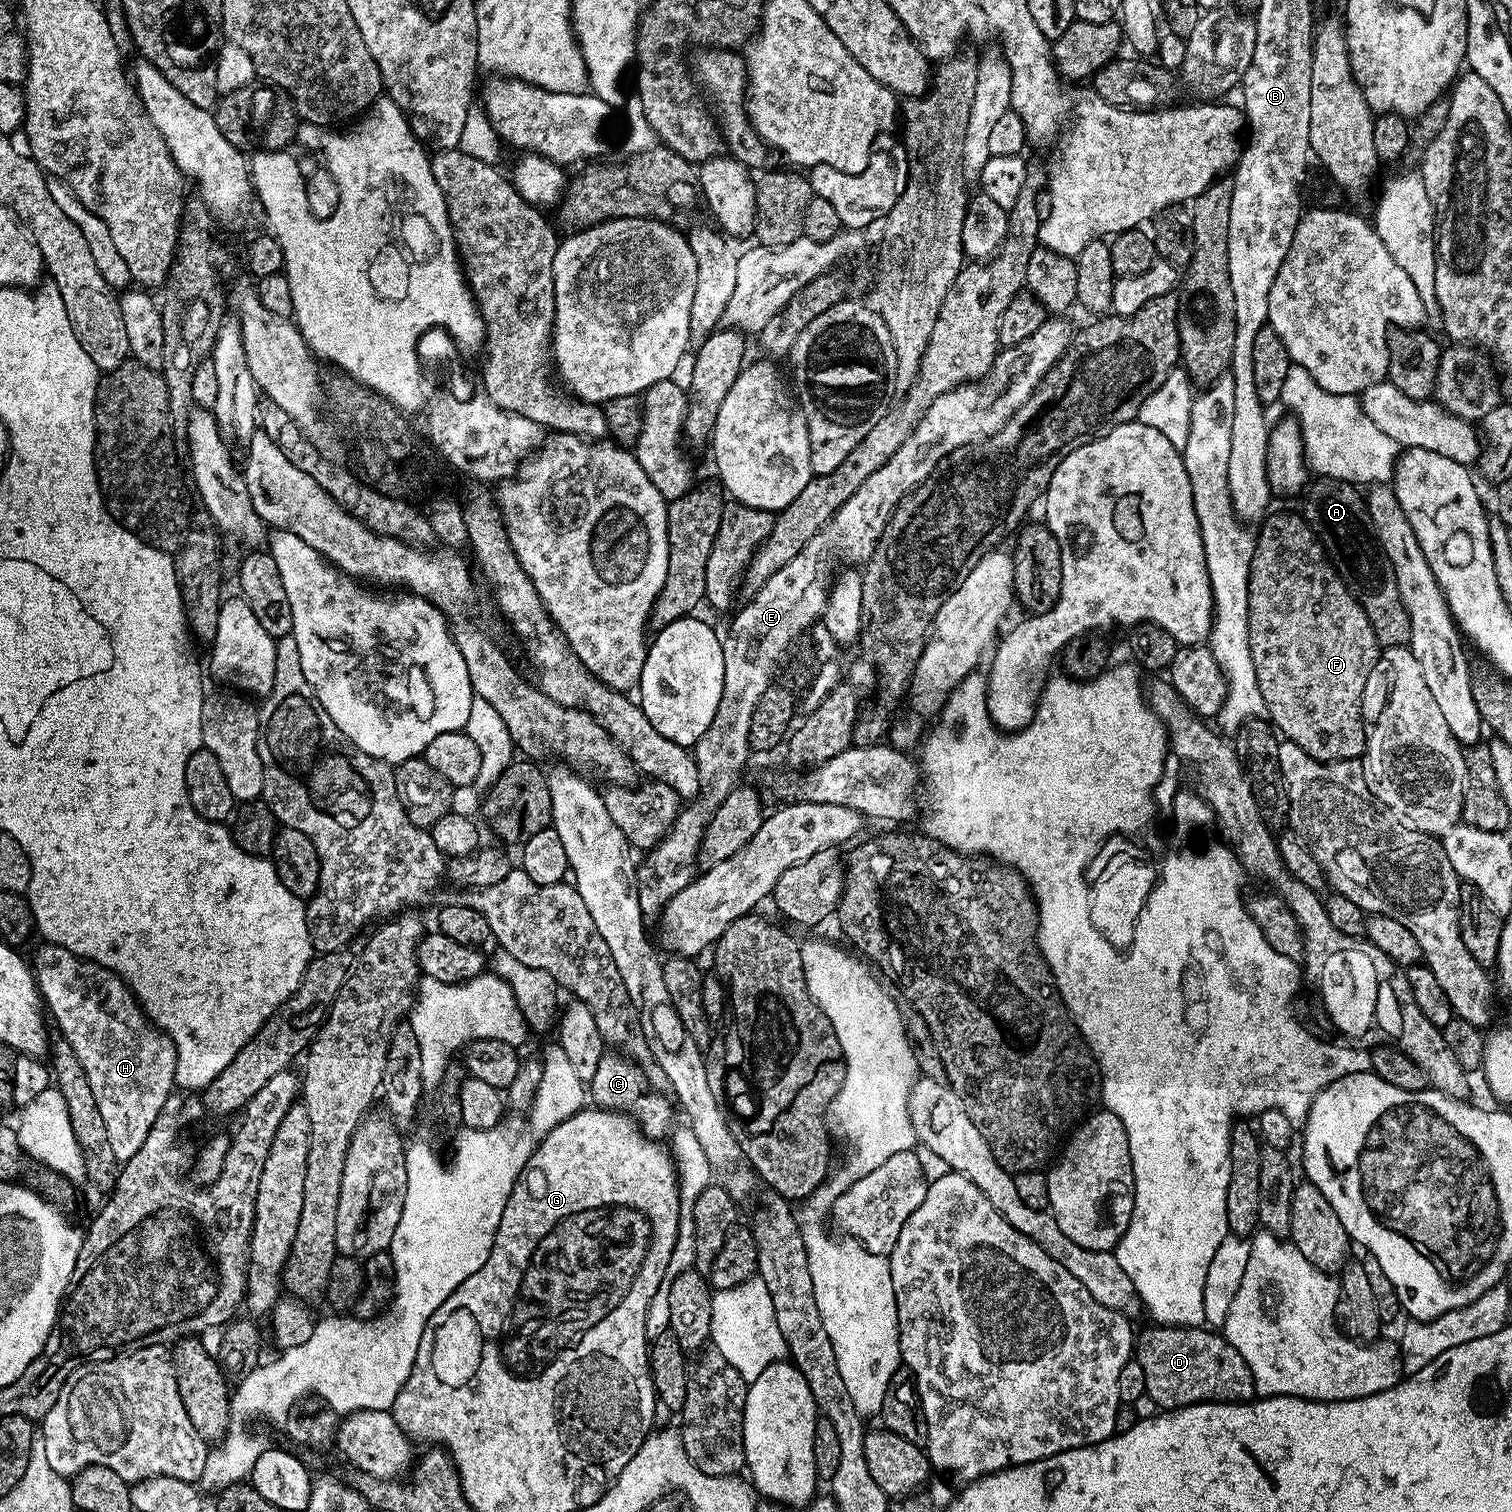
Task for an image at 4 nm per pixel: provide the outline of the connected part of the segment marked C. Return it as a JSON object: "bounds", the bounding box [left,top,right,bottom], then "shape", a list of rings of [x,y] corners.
{"bounds":[590,1050,674,1142],"shape":[[[615,1050],[605,1051],[598,1062],[598,1070],[594,1070],[594,1078],[590,1082],[591,1103],[608,1112],[622,1112],[631,1116],[648,1139],[660,1142],[669,1135],[674,1126],[672,1121],[674,1104],[662,1093],[655,1092],[652,1088],[644,1089],[644,1080],[646,1081],[645,1069],[636,1061],[629,1060],[627,1056]]]}

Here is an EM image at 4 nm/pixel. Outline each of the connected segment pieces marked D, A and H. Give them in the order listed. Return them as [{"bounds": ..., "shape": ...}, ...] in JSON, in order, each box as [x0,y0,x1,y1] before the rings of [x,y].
[{"bounds":[1134,1326,1257,1410],"shape":[[[1151,1326],[1139,1329],[1134,1340],[1134,1359],[1146,1373],[1146,1393],[1160,1410],[1191,1404],[1242,1404],[1257,1395],[1256,1383],[1246,1358],[1234,1350],[1223,1334],[1207,1327]]]},{"bounds":[1302,478,1410,648],"shape":[[[1316,478],[1307,485],[1302,499],[1305,500],[1302,509],[1304,521],[1324,547],[1324,555],[1331,560],[1333,568],[1344,579],[1344,585],[1362,606],[1366,618],[1370,618],[1376,643],[1384,648],[1405,647],[1410,638],[1410,618],[1398,594],[1394,570],[1384,557],[1384,551],[1372,537],[1368,505],[1361,489],[1345,480]]]},{"bounds":[30,944,174,1162],"shape":[[[57,944],[41,945],[30,964],[43,1003],[51,1019],[53,1016],[64,1031],[62,1039],[70,1042],[74,1054],[78,1054],[86,1078],[90,1078],[90,1090],[94,1090],[94,1102],[98,1102],[98,1114],[102,1114],[114,1158],[117,1162],[134,1158],[138,1146],[146,1142],[146,1134],[150,1134],[166,1098],[173,1095],[174,1042],[153,1025],[121,976]]]}]

